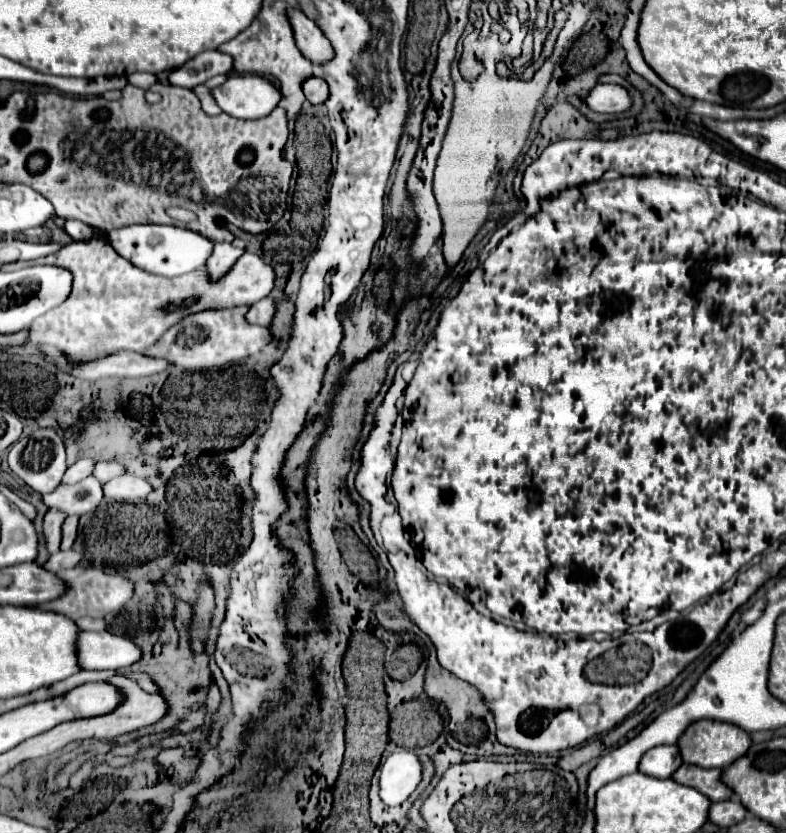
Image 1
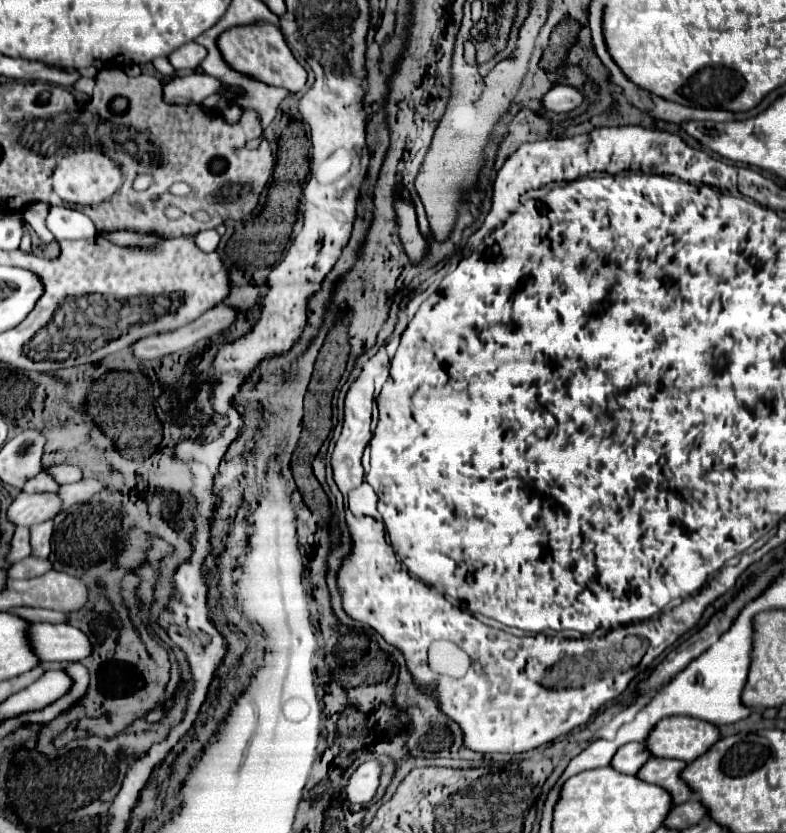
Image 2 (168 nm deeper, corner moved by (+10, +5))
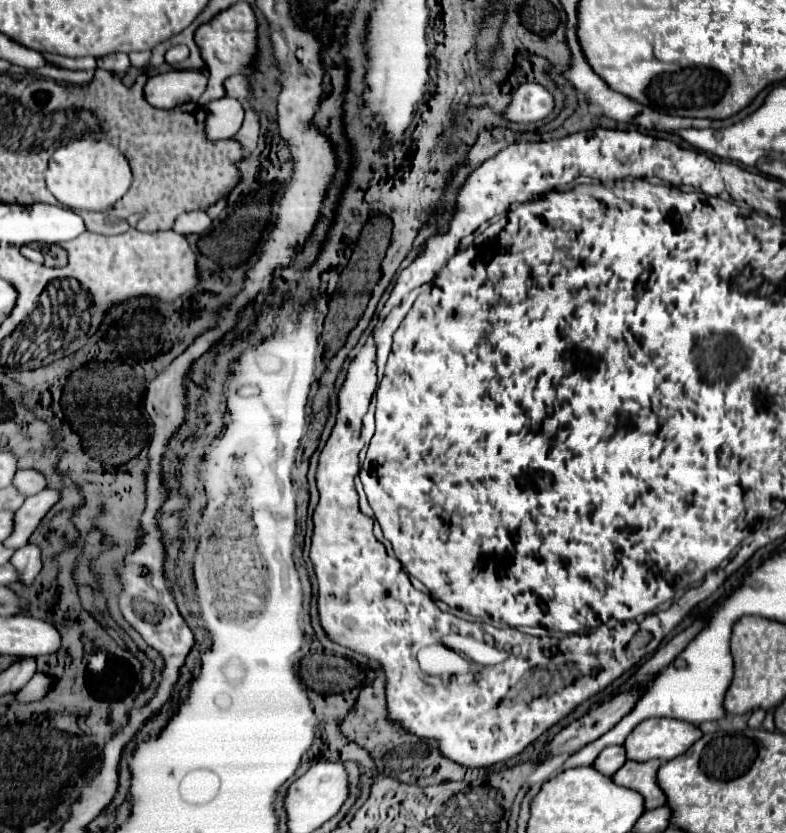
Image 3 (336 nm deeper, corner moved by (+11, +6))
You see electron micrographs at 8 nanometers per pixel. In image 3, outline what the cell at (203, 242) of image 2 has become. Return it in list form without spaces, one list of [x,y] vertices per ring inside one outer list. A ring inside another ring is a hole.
[[[194,210],[194,212],[184,212],[182,216],[178,216],[178,220],[174,222],[174,232],[178,234],[204,234],[212,228],[212,220],[208,218],[206,212],[202,210]]]

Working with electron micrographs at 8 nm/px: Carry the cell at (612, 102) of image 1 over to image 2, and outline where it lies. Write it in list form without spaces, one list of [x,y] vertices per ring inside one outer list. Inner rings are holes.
[[[557,85],[543,97],[543,105],[553,111],[573,111],[583,101],[585,101],[583,91],[571,85]]]

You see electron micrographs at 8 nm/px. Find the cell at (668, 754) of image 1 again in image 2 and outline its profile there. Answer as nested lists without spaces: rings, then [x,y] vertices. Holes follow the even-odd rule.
[[[627,743],[623,745],[613,761],[611,761],[611,767],[619,769],[621,773],[629,773],[629,775],[637,775],[639,769],[651,759],[651,753],[647,753],[647,747],[645,743]]]

